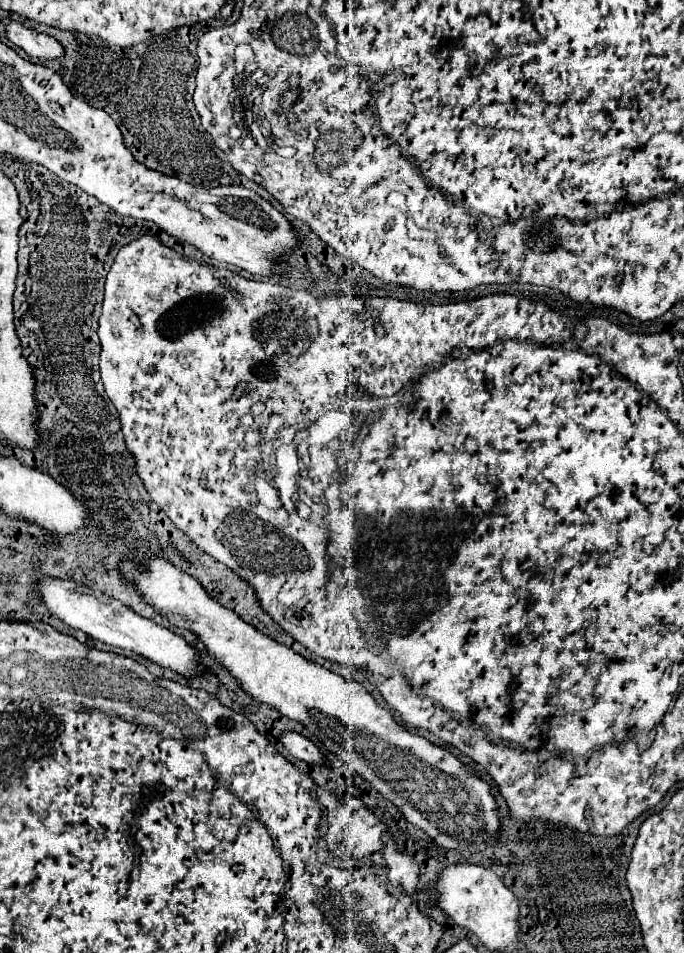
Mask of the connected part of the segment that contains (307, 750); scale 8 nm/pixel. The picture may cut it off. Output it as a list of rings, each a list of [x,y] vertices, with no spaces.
[[[283,733],[281,743],[289,749],[289,753],[305,763],[325,763],[321,751],[317,749],[315,743],[311,743],[307,737],[299,733]]]

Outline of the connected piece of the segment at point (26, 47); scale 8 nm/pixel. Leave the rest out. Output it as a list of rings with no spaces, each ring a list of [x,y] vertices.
[[[17,21],[7,23],[5,35],[13,45],[23,49],[31,57],[39,57],[39,59],[59,59],[59,57],[63,57],[63,47],[57,39],[53,39],[45,33],[37,33],[33,29],[27,29],[25,25],[21,25]]]

